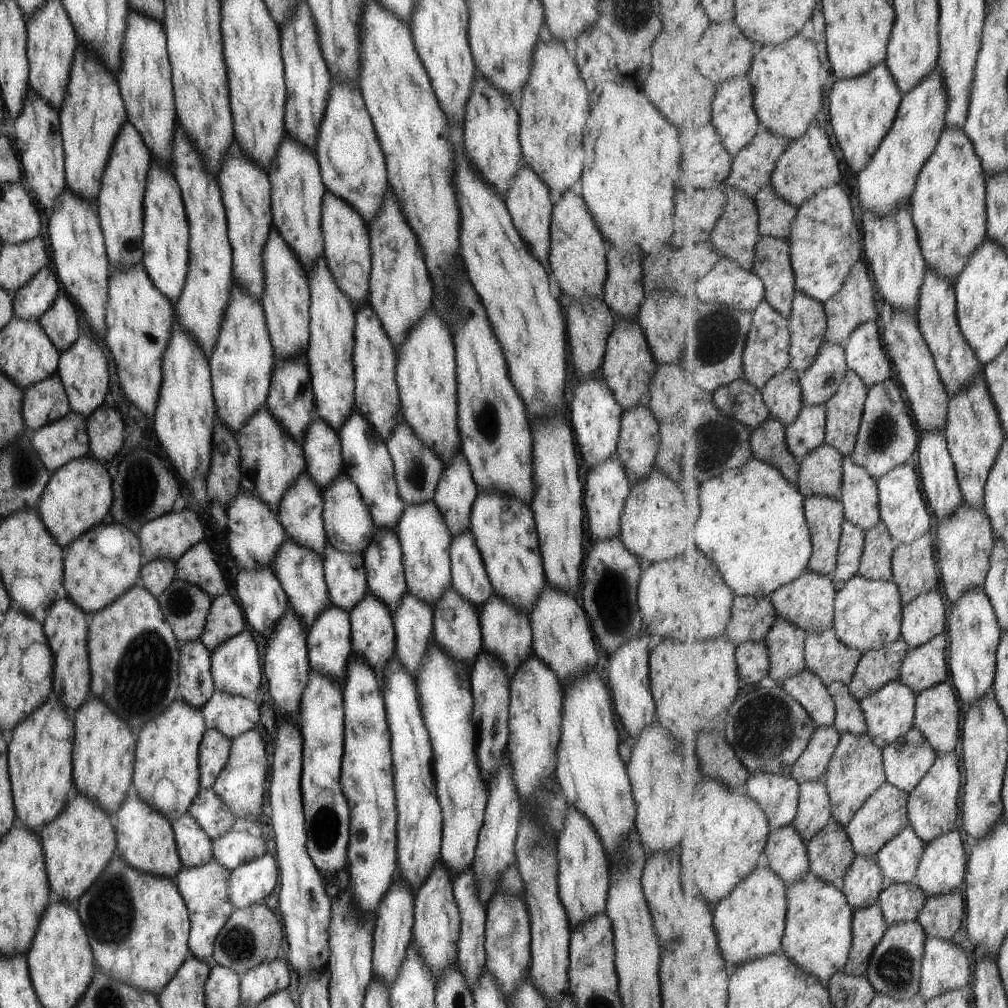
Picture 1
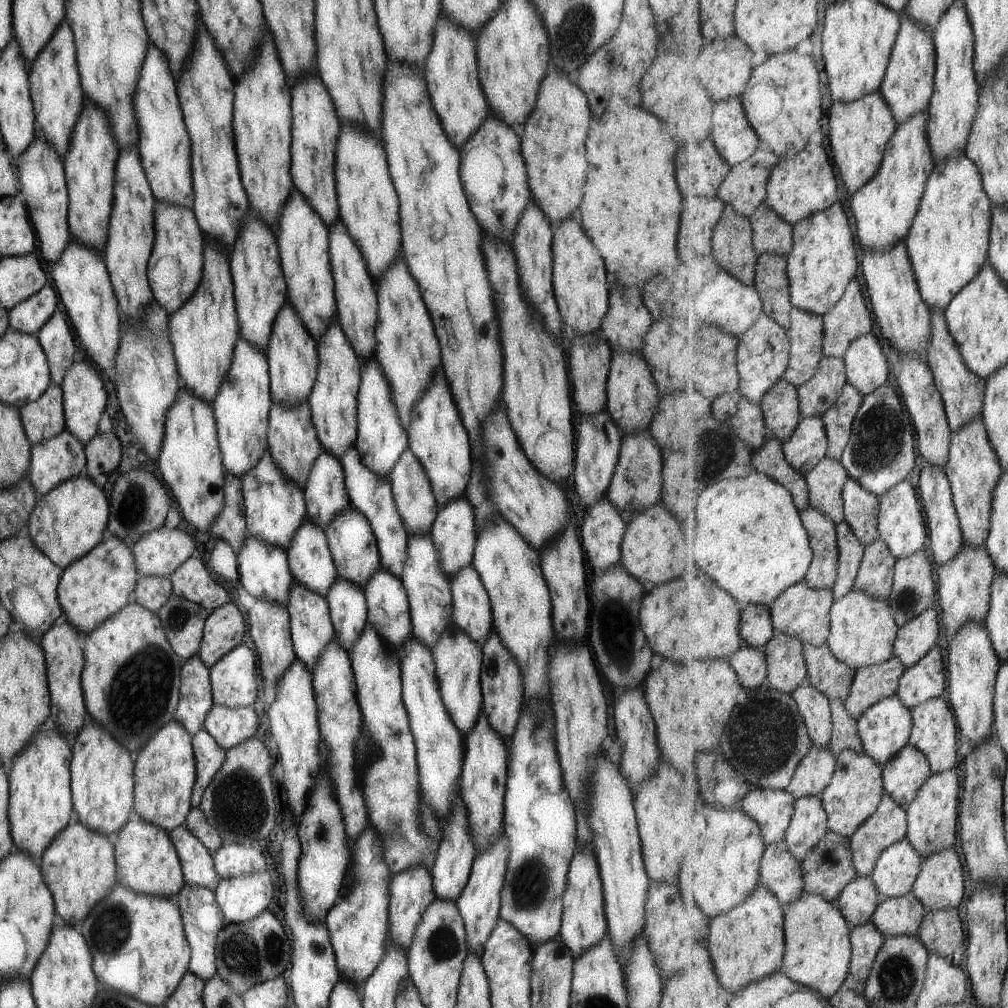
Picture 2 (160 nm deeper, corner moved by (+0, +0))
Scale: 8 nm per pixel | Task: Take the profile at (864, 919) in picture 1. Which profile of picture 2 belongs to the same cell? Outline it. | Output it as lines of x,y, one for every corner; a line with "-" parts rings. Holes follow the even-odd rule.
871,922
862,927
852,927
850,939
853,951
850,975
847,977
844,988
865,995
867,979
879,951
882,950
883,943
886,942
886,937

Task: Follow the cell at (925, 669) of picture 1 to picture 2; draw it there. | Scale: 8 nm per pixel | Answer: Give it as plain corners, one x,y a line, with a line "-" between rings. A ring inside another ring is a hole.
941,648
932,649
914,667
906,669
901,678
898,697
913,710
931,699
947,697
947,676

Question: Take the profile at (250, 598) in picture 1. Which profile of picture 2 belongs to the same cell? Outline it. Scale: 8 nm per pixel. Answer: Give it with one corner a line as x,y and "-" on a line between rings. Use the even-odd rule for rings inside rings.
255,601
249,608
247,626
249,626
249,644
256,650
258,656
259,670
262,678
264,694
269,697
275,694
276,683
288,666
294,660
294,650
290,634
290,620
285,607
270,605
267,601

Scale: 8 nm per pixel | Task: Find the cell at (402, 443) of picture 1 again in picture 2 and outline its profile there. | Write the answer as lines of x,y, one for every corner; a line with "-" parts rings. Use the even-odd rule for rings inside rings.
405,449
403,454
393,466
391,474
388,474
390,489
395,503
396,511
402,520
404,531
408,535
418,536
427,535
438,511
438,504
435,502
431,488
427,484
428,480
423,472
420,462
413,456
409,449

